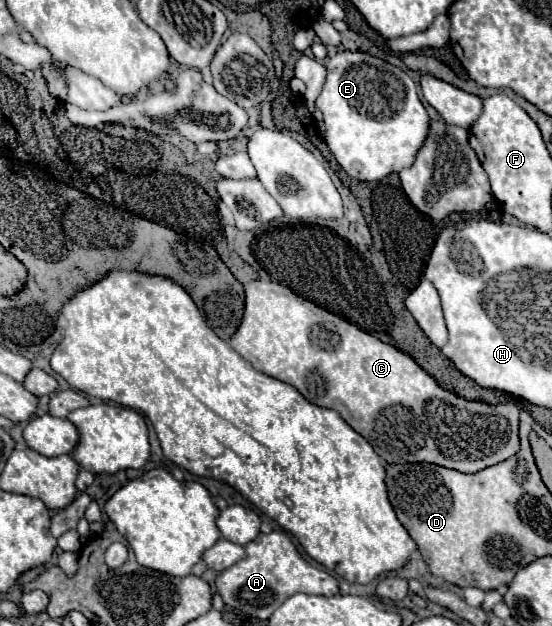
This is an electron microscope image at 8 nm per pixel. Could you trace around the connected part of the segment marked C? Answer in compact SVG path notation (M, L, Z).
M273 281L245 285L245 315L229 345L257 371L293 385L309 403L337 411L387 463L433 463L477 473L519 451L515 403L467 403L443 391L409 355Z

